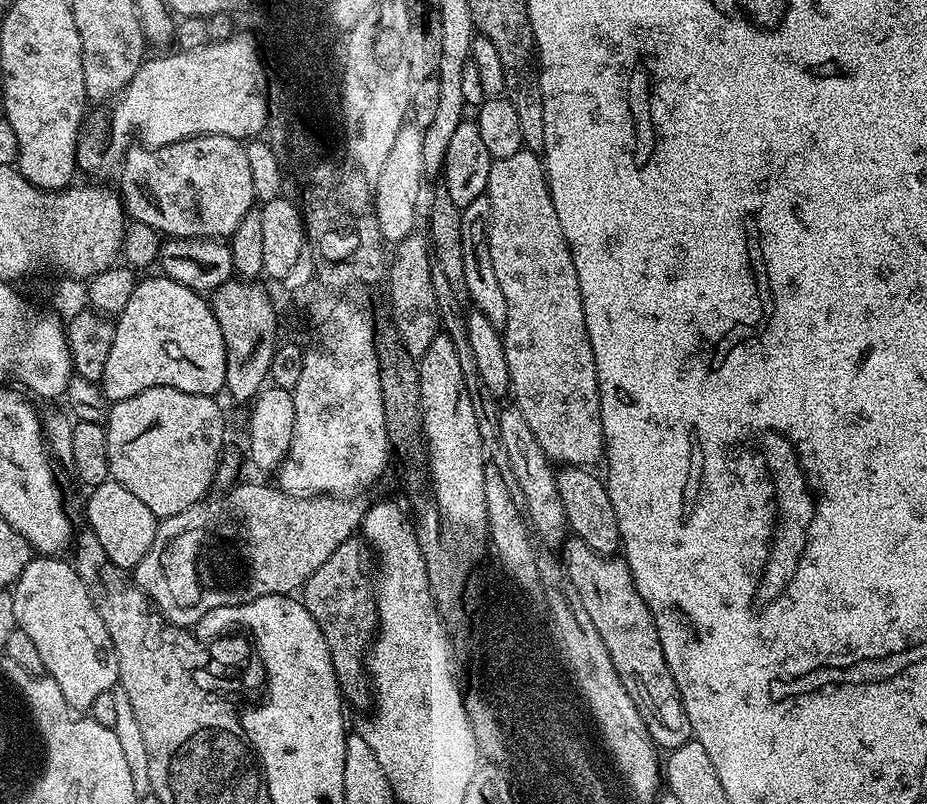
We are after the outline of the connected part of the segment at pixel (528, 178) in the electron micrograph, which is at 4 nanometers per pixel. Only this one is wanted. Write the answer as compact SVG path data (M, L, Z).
M521 150L518 154L510 154L510 158L493 160L490 166L490 180L486 193L490 202L490 222L488 223L488 241L490 242L490 262L494 262L494 274L502 285L502 295L506 298L506 326L502 330L506 366L510 366L510 396L513 396L514 407L520 411L522 418L530 426L534 438L538 438L538 446L547 454L549 461L560 466L578 464L596 466L604 456L604 431L600 421L600 387L594 362L594 350L590 346L590 334L586 330L586 314L582 306L582 294L578 286L578 270L574 270L574 258L570 254L570 246L566 242L566 234L562 234L562 222L558 222L558 210L554 210L552 195L548 189L548 173L544 171L543 159L535 152Z

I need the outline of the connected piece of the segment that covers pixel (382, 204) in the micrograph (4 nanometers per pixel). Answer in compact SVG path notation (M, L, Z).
M415 126L400 129L398 138L394 138L394 146L390 146L390 154L386 154L386 162L379 165L374 176L374 193L376 192L376 225L380 227L381 237L385 241L395 242L413 235L416 224L416 195L420 192L420 183L426 180L422 166L423 131Z

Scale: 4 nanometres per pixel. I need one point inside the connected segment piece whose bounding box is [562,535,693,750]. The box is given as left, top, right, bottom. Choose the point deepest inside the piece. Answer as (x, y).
(619, 613)

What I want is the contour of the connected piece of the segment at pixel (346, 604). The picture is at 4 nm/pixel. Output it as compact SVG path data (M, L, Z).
M353 538L342 542L314 574L304 583L302 603L318 622L326 646L330 646L330 662L338 678L340 695L349 705L364 708L374 696L372 681L368 678L366 657L372 641L376 639L378 621L376 619L376 590L373 577L368 577L370 549L363 539Z

